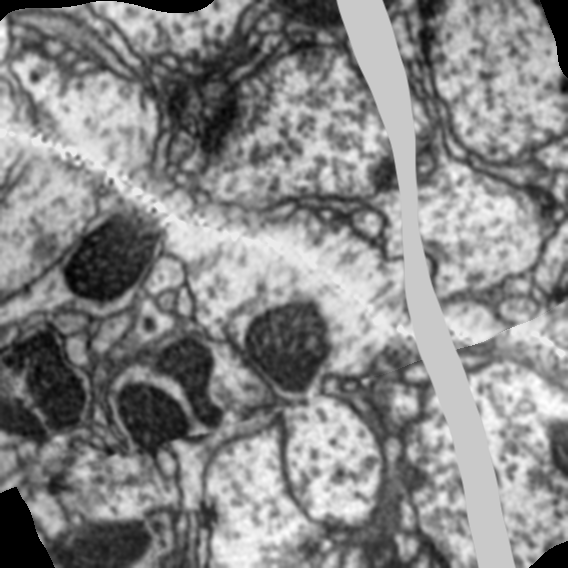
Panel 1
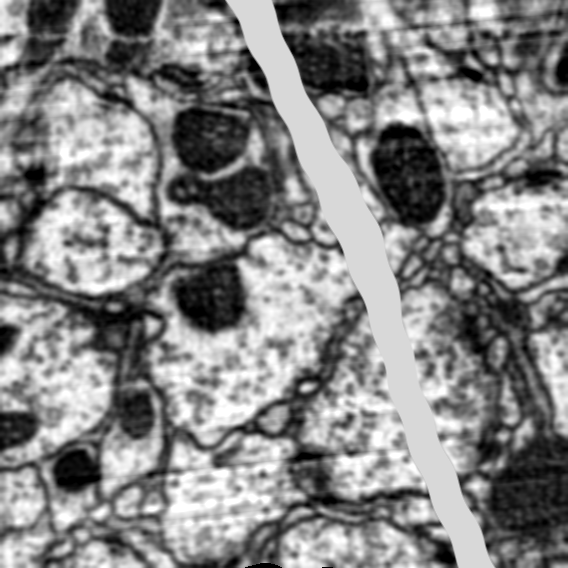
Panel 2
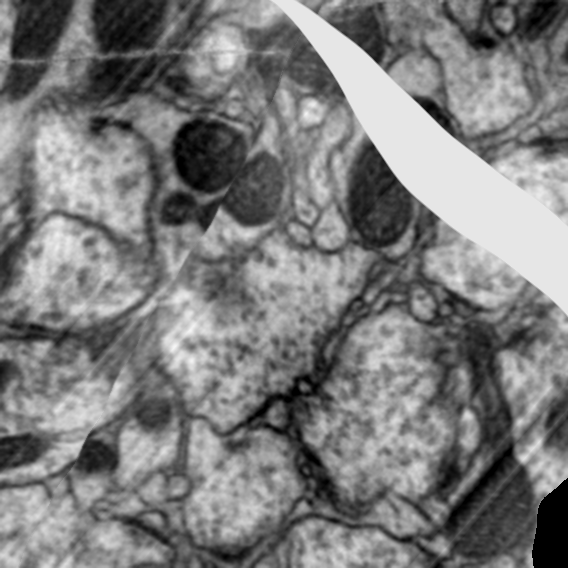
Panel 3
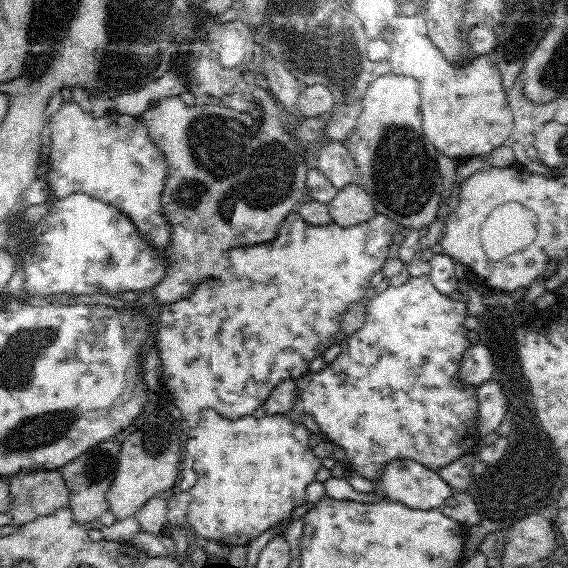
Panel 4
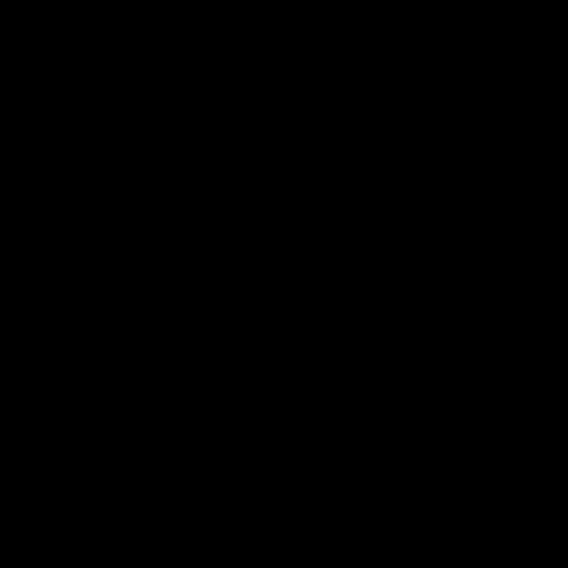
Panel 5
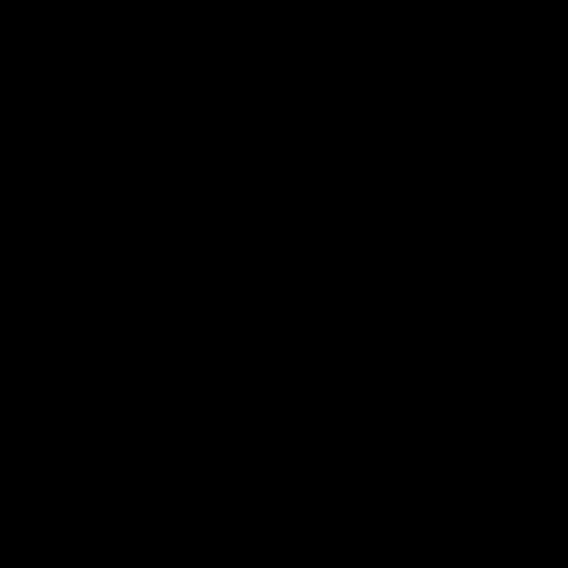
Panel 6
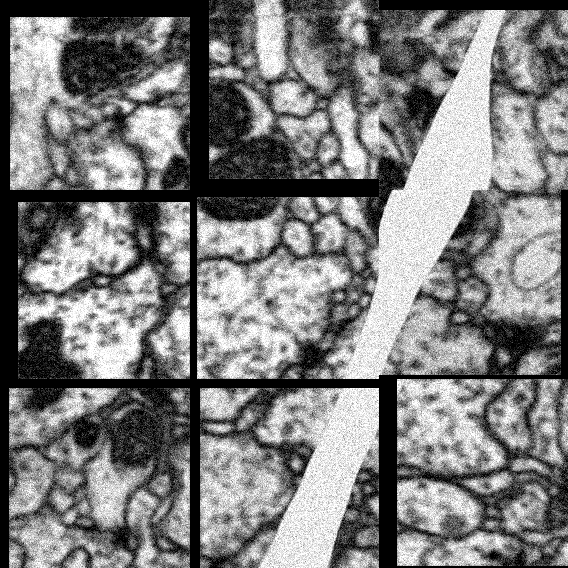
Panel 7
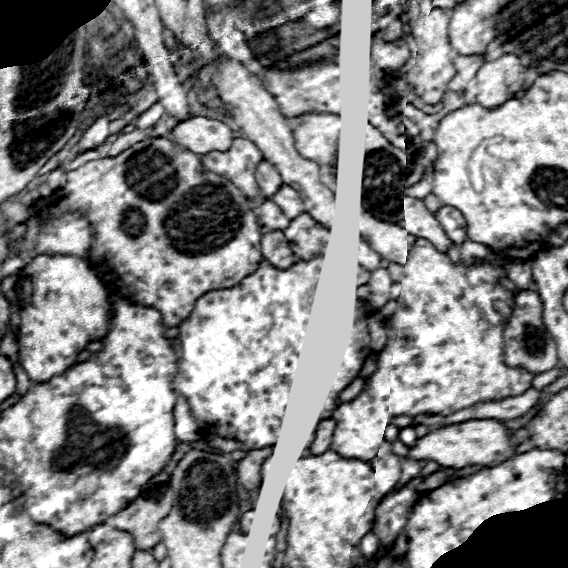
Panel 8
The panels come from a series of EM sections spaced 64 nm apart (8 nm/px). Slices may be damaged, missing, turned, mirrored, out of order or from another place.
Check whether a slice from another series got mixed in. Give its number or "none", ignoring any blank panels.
none

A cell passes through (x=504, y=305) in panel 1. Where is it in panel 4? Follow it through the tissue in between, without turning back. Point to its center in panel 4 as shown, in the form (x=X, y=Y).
(x=154, y=519)

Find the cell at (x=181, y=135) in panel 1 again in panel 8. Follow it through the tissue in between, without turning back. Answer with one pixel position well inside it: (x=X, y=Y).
(x=452, y=220)

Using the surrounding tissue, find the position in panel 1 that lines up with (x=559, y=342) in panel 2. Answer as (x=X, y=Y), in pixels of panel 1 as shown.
(x=189, y=36)

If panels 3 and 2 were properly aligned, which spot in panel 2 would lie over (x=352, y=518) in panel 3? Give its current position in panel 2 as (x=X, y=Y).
(x=355, y=514)

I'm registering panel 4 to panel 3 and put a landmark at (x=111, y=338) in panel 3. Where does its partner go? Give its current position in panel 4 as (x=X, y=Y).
(x=138, y=312)

